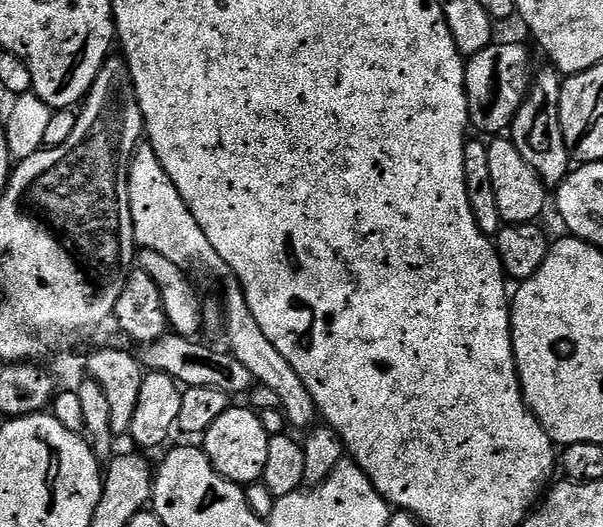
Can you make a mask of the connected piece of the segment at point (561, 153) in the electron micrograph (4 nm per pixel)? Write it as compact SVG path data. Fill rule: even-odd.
M545 68L539 73L537 70L522 106L514 116L512 140L516 151L524 155L525 162L533 167L542 182L548 187L557 187L570 172L572 158L564 143L564 131L560 127L560 91L563 78L553 68Z

